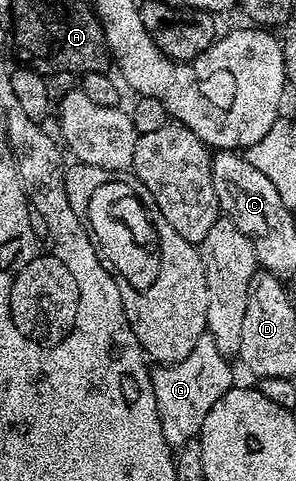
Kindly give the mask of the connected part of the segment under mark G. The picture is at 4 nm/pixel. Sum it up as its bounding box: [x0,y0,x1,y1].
[152,332,234,448]

